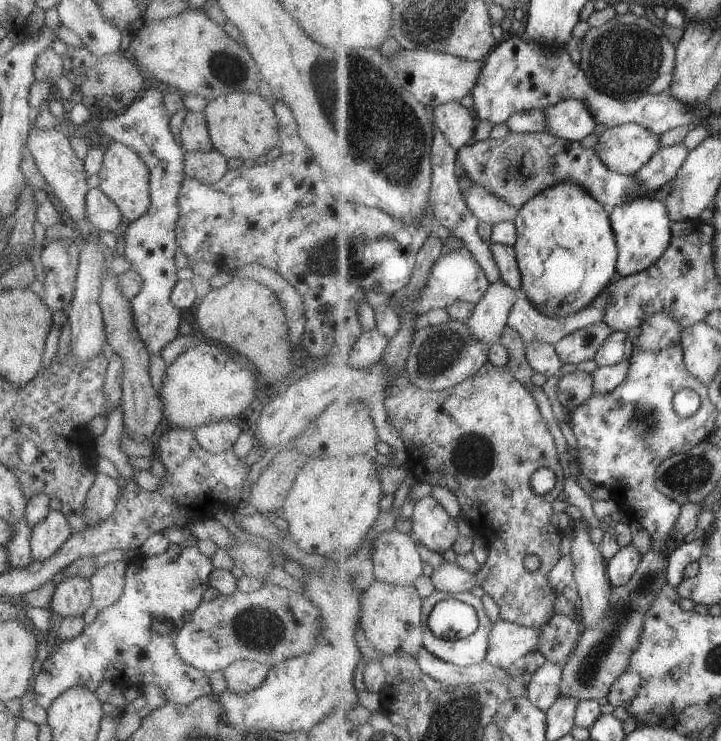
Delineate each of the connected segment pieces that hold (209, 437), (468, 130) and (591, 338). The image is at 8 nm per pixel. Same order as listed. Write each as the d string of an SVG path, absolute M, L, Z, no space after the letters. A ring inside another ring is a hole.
M229 420L214 421L193 429L193 437L198 446L211 455L229 451L241 432Z
M459 102L437 105L432 120L435 120L434 125L445 134L455 150L463 149L476 136L478 122Z
M603 320L568 334L556 344L556 349L564 364L580 365L595 360L597 352L613 333L614 330Z

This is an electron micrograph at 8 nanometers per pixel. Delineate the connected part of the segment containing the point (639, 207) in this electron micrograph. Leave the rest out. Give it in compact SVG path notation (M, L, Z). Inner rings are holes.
M652 198L625 201L610 210L610 218L619 245L618 273L622 277L651 268L672 244L673 220L665 201Z

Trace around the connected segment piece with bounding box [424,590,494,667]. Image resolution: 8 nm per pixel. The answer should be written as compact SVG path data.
M435 590L428 597L424 598L424 622L426 623L429 620L431 606L447 598L459 599L474 606L478 610L479 628L473 634L466 636L466 638L449 640L437 638L431 630L427 630L424 634L424 648L427 648L437 658L460 667L473 666L483 662L489 652L489 636L491 636L494 623L487 616L481 598L471 594L471 592L455 594Z

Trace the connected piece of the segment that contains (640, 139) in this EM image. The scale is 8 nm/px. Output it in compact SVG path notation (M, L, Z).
M627 123L608 128L594 149L605 166L619 174L633 175L641 170L660 150L661 134L639 123Z

